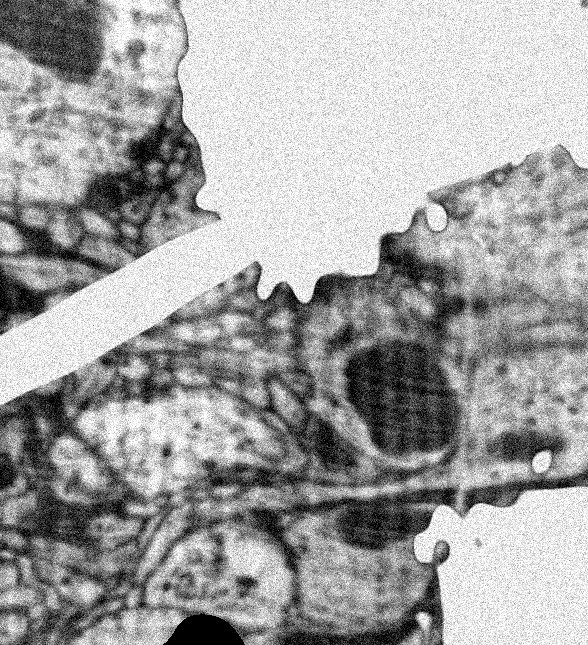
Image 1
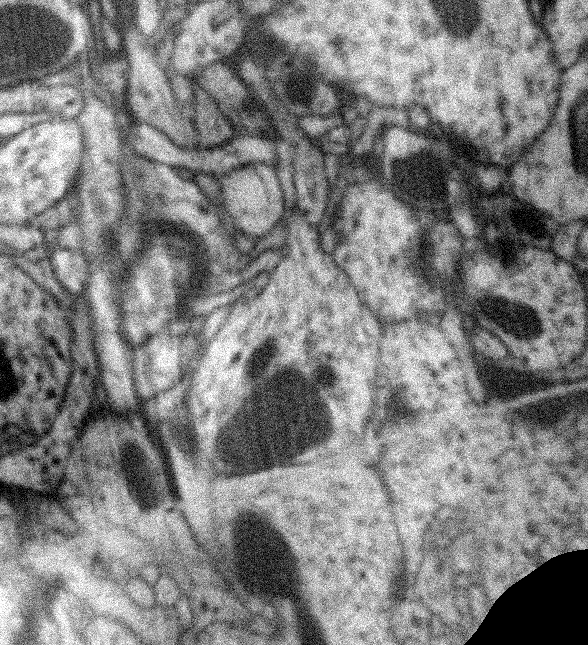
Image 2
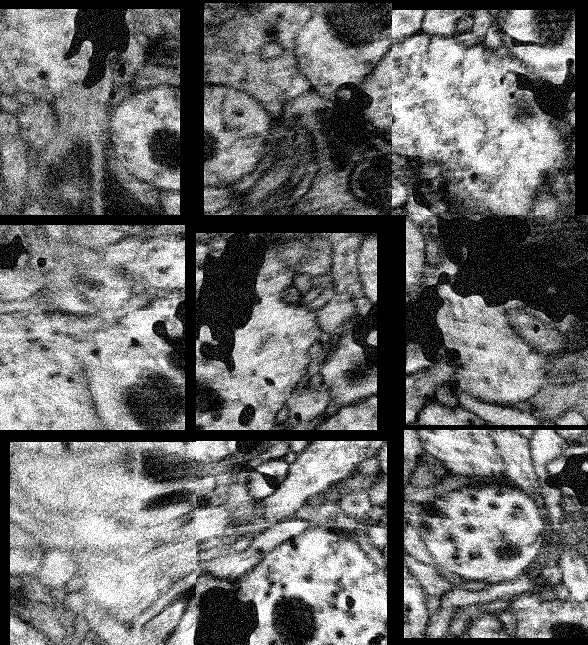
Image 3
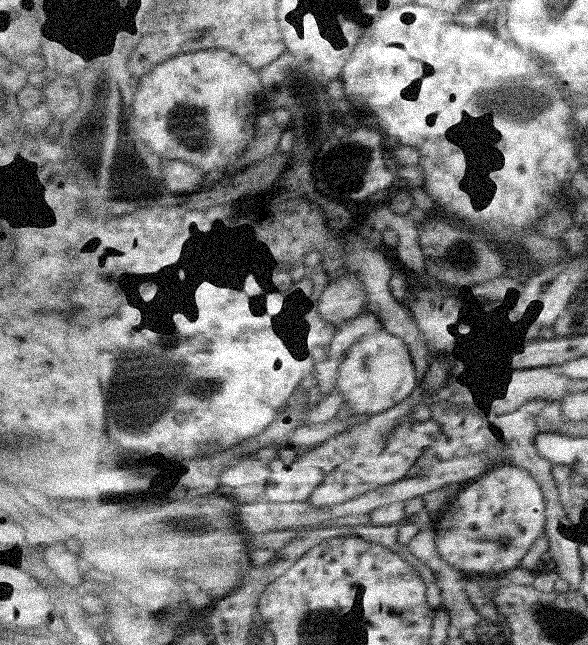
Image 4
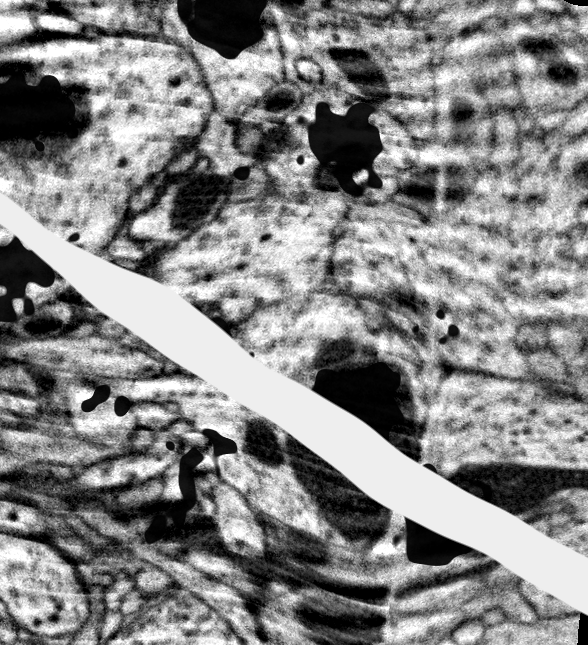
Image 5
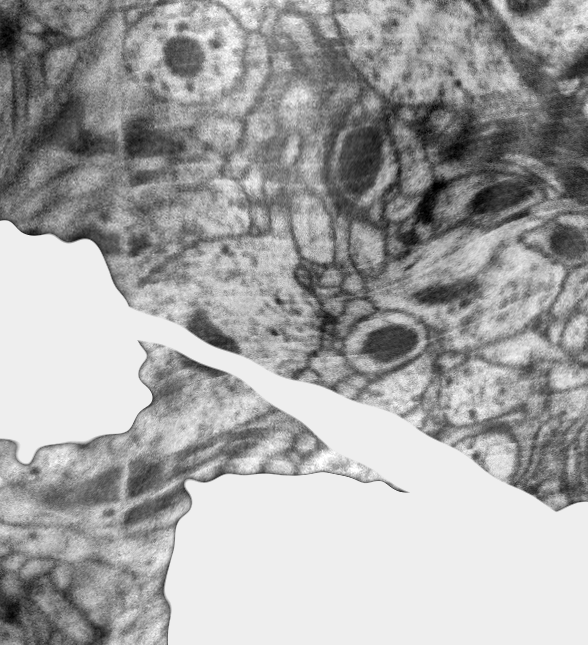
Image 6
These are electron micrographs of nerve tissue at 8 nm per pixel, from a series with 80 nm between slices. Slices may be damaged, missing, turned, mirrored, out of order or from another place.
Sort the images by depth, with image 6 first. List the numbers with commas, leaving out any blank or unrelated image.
6, 3, 4, 2, 5, 1

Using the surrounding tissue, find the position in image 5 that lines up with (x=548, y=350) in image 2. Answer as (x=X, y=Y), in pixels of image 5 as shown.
(x=397, y=149)

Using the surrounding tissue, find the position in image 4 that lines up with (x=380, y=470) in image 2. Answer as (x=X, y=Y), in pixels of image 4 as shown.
(x=66, y=317)

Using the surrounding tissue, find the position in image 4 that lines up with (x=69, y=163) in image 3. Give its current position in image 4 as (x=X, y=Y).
(x=82, y=140)

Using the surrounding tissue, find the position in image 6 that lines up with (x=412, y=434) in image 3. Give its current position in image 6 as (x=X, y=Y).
(x=429, y=402)

